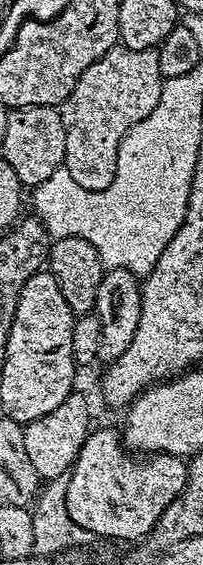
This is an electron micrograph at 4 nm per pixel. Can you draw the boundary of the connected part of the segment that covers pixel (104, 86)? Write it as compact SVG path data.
M116 45L106 52L82 76L78 76L78 84L74 84L74 92L70 92L68 99L59 106L62 116L62 128L66 128L66 156L64 157L63 169L74 176L74 184L82 184L87 190L105 190L116 175L118 168L118 148L122 140L130 132L134 124L138 124L150 112L154 112L154 104L158 104L160 93L164 87L164 79L160 77L158 68L158 49L135 50Z

